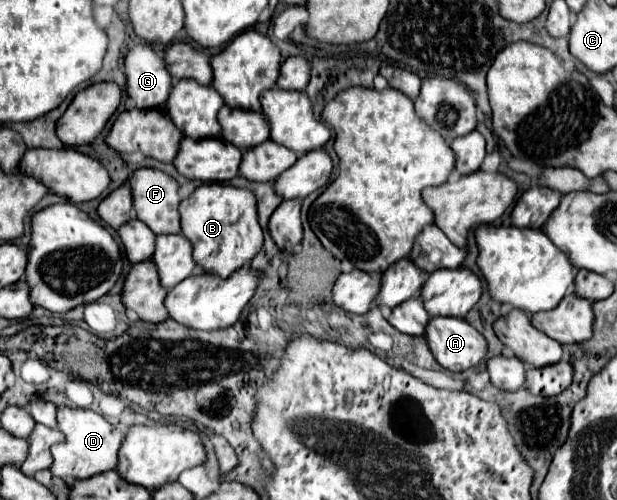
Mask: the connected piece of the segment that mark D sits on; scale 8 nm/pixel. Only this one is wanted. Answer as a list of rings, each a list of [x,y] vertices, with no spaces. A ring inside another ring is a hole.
[[[59,407],[57,429],[65,435],[65,441],[51,447],[53,463],[49,471],[55,477],[61,477],[65,483],[71,483],[75,481],[75,477],[91,477],[95,473],[105,473],[105,471],[115,469],[117,451],[123,441],[123,433],[117,431],[111,423],[107,423],[99,413],[89,411],[89,409]]]

